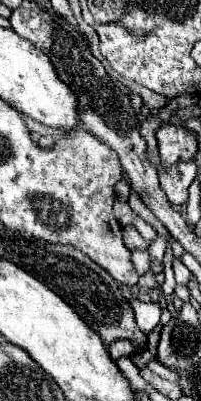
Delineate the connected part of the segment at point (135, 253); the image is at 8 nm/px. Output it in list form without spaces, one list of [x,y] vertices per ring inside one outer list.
[[[133,249],[131,251],[131,259],[133,259],[133,265],[135,265],[137,275],[145,275],[149,271],[149,253],[147,251]]]

